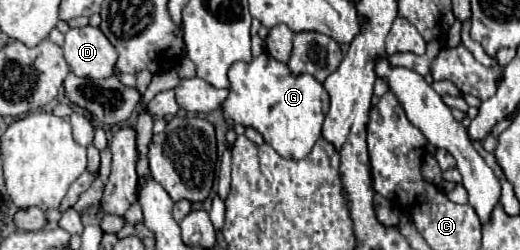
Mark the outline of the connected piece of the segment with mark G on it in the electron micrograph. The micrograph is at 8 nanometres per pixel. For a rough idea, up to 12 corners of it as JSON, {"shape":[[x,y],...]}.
{"shape":[[267,52],[229,68],[229,128],[301,160],[329,94]]}

